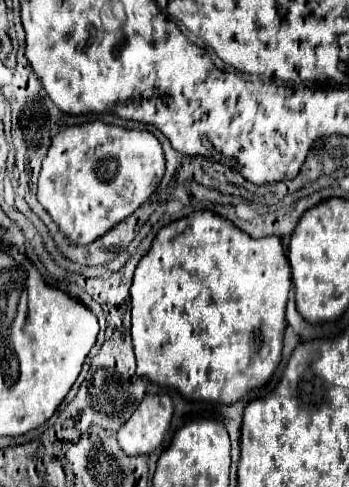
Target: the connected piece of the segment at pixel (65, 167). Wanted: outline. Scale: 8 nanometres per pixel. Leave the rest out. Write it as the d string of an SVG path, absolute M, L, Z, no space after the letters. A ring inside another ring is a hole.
M99 120L59 132L47 156L39 176L37 200L49 212L53 222L59 226L63 236L77 246L87 246L101 238L105 232L115 228L127 216L131 216L159 186L165 174L165 156L161 142L147 130L127 130L121 126L103 124Z

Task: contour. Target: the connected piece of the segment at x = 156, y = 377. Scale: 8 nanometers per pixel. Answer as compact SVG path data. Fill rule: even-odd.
M209 210L171 222L159 230L133 276L131 336L139 376L177 388L185 398L227 406L239 402L249 390L267 384L279 366L289 290L289 260L277 236L251 238Z

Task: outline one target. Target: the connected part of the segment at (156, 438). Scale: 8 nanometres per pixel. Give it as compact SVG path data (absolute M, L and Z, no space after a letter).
M147 394L131 418L121 426L117 440L129 456L151 454L165 438L173 418L173 402L167 394Z

